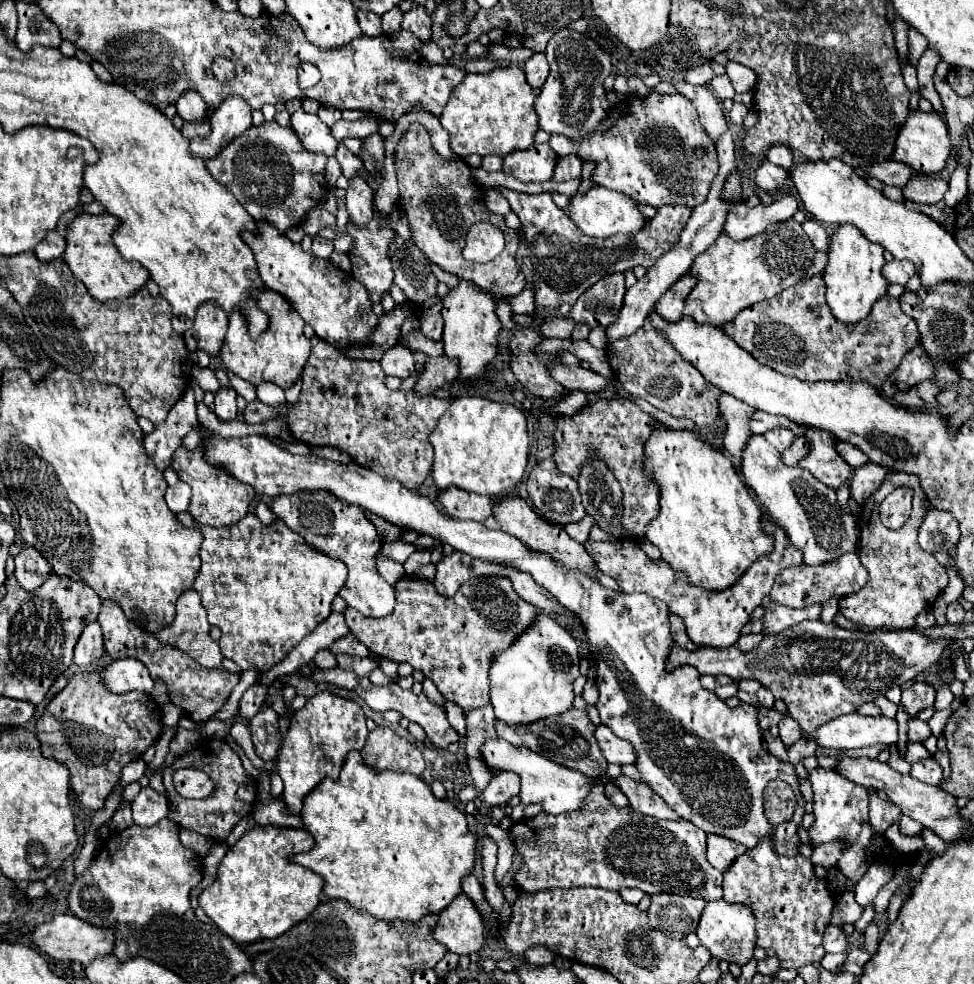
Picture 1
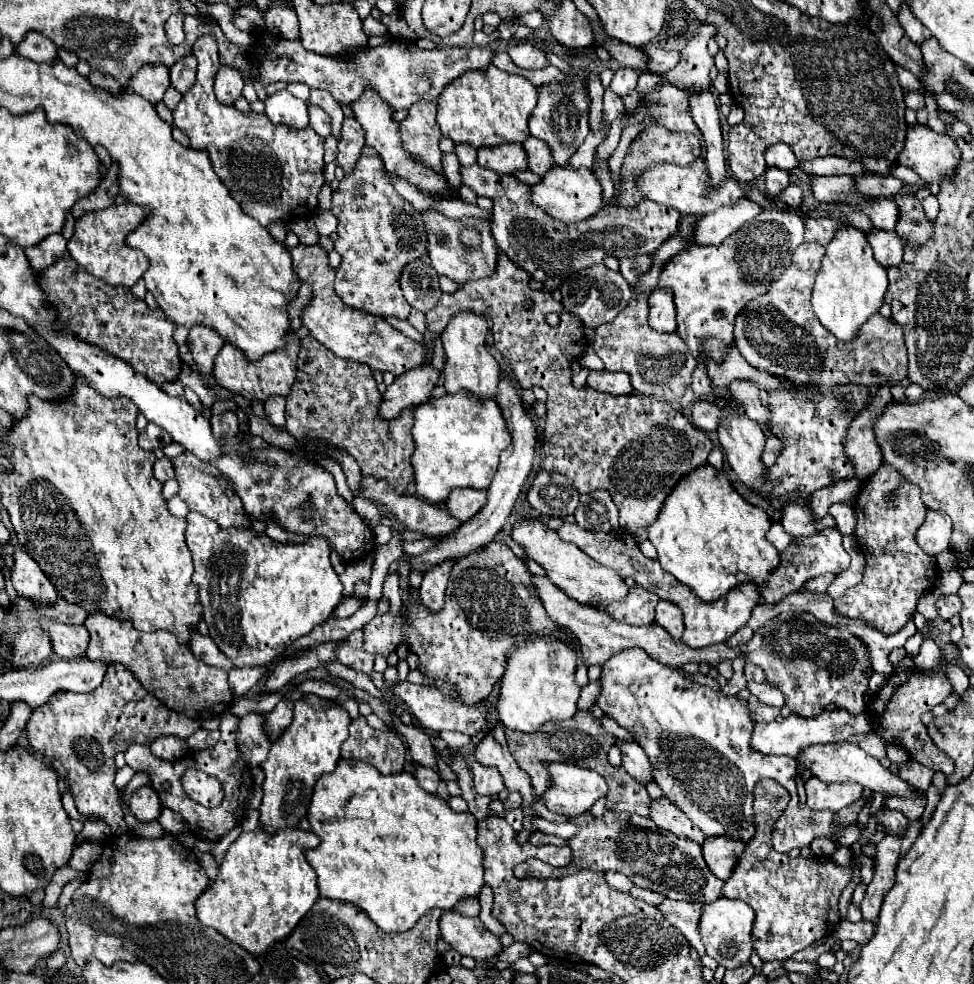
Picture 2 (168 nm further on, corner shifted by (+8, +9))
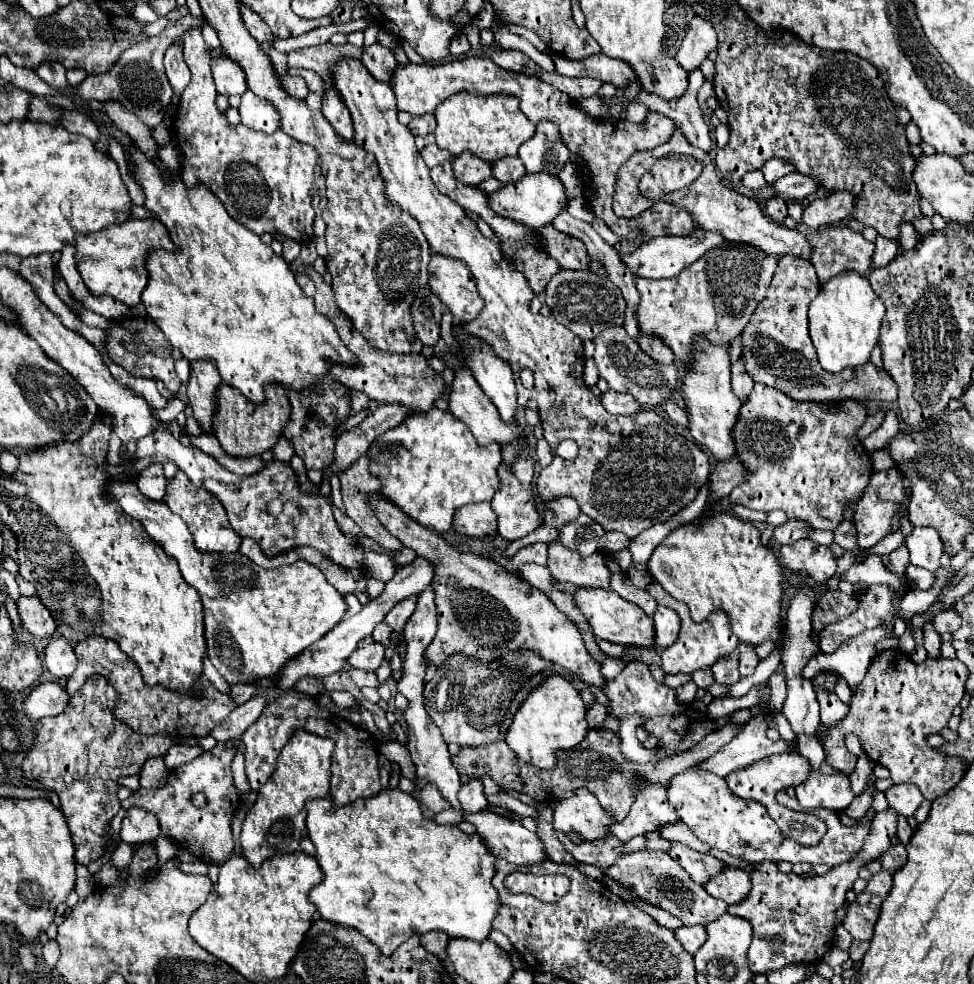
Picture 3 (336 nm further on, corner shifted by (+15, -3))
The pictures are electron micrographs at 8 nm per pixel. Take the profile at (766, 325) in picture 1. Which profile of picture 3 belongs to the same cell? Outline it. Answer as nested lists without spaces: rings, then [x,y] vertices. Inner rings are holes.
[[[785,255],[779,259],[779,265],[775,269],[773,281],[767,289],[767,295],[757,305],[755,313],[751,315],[749,325],[743,329],[743,357],[747,373],[753,377],[753,381],[775,387],[783,391],[787,397],[797,401],[841,401],[841,399],[875,399],[875,401],[895,401],[897,399],[897,385],[891,379],[887,371],[875,369],[871,363],[845,369],[843,373],[827,373],[815,355],[813,343],[809,339],[809,323],[807,323],[807,307],[819,293],[819,281],[813,265],[801,257]]]

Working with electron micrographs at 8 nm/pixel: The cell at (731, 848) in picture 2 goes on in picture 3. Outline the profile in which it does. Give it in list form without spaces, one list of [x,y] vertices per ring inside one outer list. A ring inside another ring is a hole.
[[[727,867],[715,879],[711,879],[705,885],[705,889],[713,897],[723,899],[729,905],[735,905],[735,903],[741,903],[749,895],[749,875],[735,867]]]

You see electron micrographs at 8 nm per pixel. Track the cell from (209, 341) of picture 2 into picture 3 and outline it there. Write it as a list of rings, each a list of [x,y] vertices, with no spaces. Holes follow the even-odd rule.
[[[193,361],[191,379],[187,383],[189,405],[193,407],[193,417],[197,419],[203,433],[213,433],[213,413],[217,411],[217,389],[221,377],[213,363]]]

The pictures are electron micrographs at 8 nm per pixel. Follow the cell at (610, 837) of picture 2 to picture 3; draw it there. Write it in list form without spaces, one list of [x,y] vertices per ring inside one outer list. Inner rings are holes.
[[[637,851],[631,855],[623,855],[609,871],[607,877],[623,883],[627,889],[637,893],[641,899],[653,903],[655,907],[661,907],[681,919],[685,925],[709,925],[717,917],[727,913],[727,903],[717,901],[711,897],[701,885],[695,885],[685,869],[673,861],[667,853],[663,851]]]

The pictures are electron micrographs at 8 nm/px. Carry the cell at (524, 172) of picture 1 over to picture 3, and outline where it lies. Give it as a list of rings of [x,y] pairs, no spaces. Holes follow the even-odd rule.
[[[473,153],[457,155],[451,165],[453,165],[453,173],[455,173],[457,181],[467,183],[467,185],[477,185],[477,183],[491,177],[491,165],[481,161]]]

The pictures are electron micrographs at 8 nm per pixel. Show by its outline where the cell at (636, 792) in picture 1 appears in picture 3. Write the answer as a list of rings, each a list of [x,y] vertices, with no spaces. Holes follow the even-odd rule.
[[[673,843],[673,847],[669,849],[669,855],[689,873],[689,877],[697,885],[705,885],[709,877],[715,877],[715,873],[721,873],[727,867],[727,863],[723,863],[721,859],[713,855],[697,853],[683,843]]]

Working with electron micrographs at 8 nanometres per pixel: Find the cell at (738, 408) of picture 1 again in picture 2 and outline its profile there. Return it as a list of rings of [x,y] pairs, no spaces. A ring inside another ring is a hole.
[[[764,209],[756,219],[742,225],[734,235],[730,235],[720,245],[692,245],[684,249],[682,255],[676,255],[662,271],[658,287],[668,287],[674,291],[674,303],[676,303],[676,315],[678,315],[678,335],[686,341],[690,353],[698,361],[698,369],[692,377],[692,391],[696,397],[712,397],[714,387],[706,377],[706,369],[700,363],[700,345],[704,343],[704,351],[712,359],[722,359],[722,353],[734,343],[732,329],[734,329],[734,317],[738,311],[754,297],[768,291],[768,287],[784,273],[784,269],[790,265],[792,253],[804,243],[804,221],[790,209]]]

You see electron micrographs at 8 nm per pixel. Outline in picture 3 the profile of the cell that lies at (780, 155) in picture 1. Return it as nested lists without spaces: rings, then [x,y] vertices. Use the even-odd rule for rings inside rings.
[[[771,159],[769,163],[763,165],[763,175],[765,175],[765,181],[767,183],[775,183],[777,179],[789,175],[789,173],[795,173],[793,165],[789,165],[787,161],[781,161],[781,159]]]

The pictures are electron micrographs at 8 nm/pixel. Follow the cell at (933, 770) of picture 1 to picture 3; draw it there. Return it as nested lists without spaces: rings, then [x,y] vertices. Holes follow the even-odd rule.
[[[893,785],[885,795],[889,805],[903,817],[911,817],[923,803],[923,795],[915,785]]]

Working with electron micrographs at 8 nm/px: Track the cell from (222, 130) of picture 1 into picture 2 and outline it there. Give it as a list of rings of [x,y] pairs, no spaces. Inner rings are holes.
[[[220,67],[214,83],[216,99],[224,105],[234,105],[234,101],[242,97],[242,89],[244,89],[244,79],[240,71],[234,67]]]

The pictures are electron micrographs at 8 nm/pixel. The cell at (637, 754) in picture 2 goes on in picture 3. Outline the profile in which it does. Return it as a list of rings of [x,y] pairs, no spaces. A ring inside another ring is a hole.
[[[635,779],[633,785],[637,787],[637,799],[625,821],[609,829],[615,837],[627,841],[635,835],[659,831],[665,825],[681,823],[681,819],[667,801],[667,791],[663,789],[663,785],[645,785],[641,779]]]

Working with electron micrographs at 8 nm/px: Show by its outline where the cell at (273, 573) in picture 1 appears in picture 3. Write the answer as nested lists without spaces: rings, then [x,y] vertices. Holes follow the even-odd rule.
[[[111,481],[111,485],[105,491],[107,491],[105,497],[109,501],[115,501],[129,517],[141,521],[145,531],[157,543],[163,545],[165,553],[177,559],[185,581],[193,585],[193,589],[197,589],[197,593],[201,595],[203,609],[205,609],[203,621],[205,621],[207,655],[209,655],[209,661],[217,667],[217,671],[227,679],[227,683],[231,685],[255,683],[263,677],[277,675],[287,661],[295,659],[301,651],[305,651],[309,645],[319,641],[343,619],[347,611],[347,603],[343,595],[323,577],[323,573],[317,567],[309,565],[307,561],[285,565],[285,571],[279,571],[279,569],[265,571],[263,567],[257,567],[241,553],[199,553],[193,547],[193,537],[185,521],[179,515],[171,513],[171,509],[165,503],[149,501],[145,495],[141,495],[133,481],[127,481],[127,483]]]

